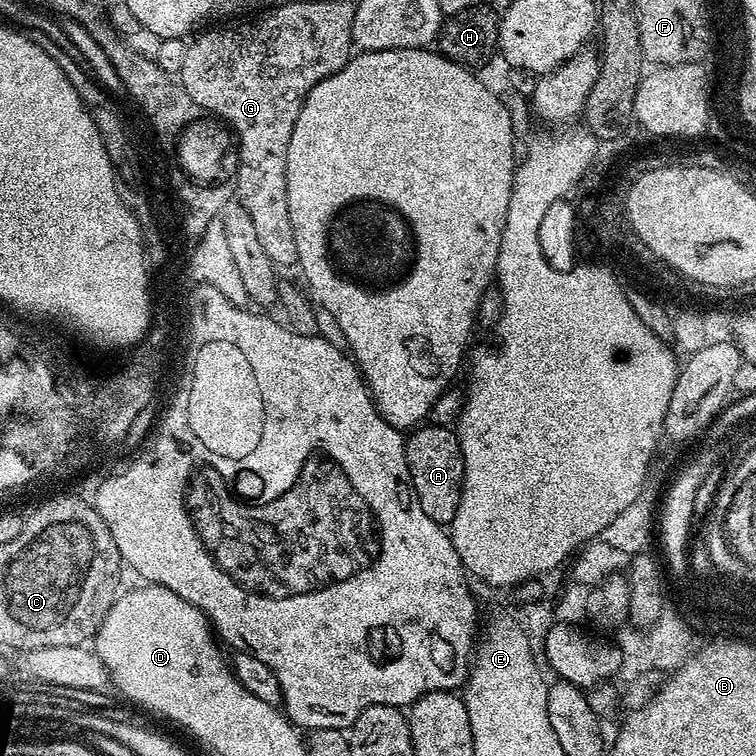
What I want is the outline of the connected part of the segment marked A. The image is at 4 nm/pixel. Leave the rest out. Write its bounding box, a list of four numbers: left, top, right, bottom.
[404,422,464,526]

